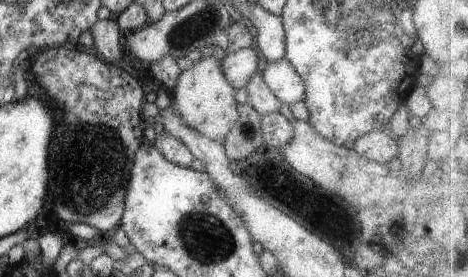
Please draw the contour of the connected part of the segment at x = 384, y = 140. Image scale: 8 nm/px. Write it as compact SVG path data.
M387 128L375 129L361 138L358 138L353 145L353 150L370 161L382 165L388 163L398 156L398 146L400 144L391 137Z

